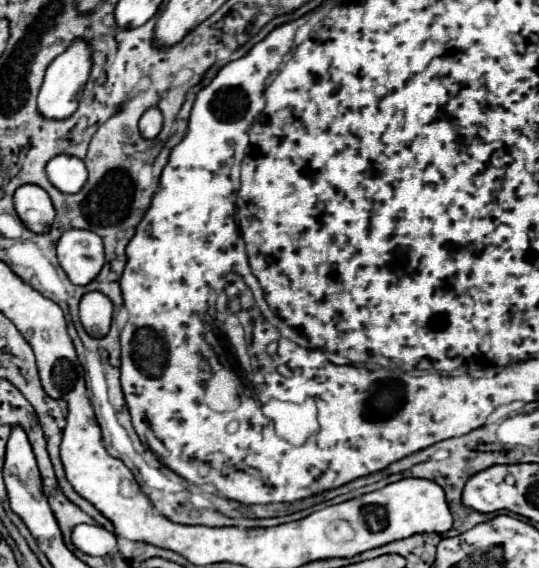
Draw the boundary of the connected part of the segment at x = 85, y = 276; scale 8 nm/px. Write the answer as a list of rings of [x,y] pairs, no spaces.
[[[71,228],[57,242],[57,260],[73,284],[89,284],[103,268],[103,242],[91,230]]]

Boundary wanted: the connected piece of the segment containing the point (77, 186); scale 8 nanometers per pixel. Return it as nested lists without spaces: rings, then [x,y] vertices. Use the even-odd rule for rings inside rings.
[[[55,156],[53,160],[49,160],[47,164],[47,176],[49,182],[65,192],[65,194],[75,194],[83,188],[85,180],[87,180],[87,168],[85,162],[75,158],[75,156]]]

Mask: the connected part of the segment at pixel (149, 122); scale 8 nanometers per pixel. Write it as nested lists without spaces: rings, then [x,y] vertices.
[[[157,106],[145,110],[145,114],[139,120],[139,128],[145,138],[155,138],[161,132],[161,126],[163,126],[163,116]]]

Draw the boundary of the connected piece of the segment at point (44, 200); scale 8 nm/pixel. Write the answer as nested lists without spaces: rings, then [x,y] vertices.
[[[23,184],[21,188],[17,188],[15,210],[23,224],[35,234],[47,232],[55,218],[49,194],[43,188],[37,188],[37,184]]]

